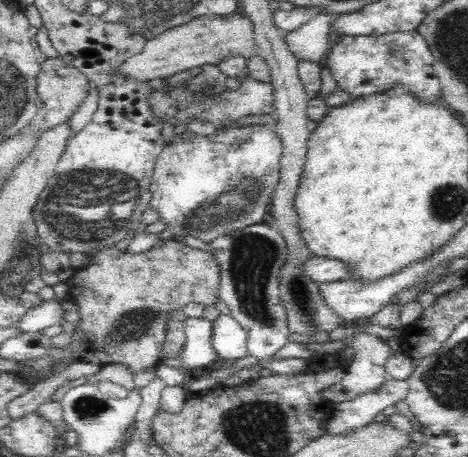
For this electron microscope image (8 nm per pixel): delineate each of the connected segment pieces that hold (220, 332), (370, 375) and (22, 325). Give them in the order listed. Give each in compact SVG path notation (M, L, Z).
M218 316L212 324L210 343L216 351L217 358L236 361L247 356L246 331L232 316Z
M356 332L352 336L350 342L351 347L354 350L352 359L349 360L346 374L339 380L339 384L330 387L328 390L322 390L322 396L333 403L343 403L346 401L354 400L357 396L372 394L372 392L380 392L382 384L386 384L389 378L388 370L385 368L385 364L389 359L391 349L389 345L376 335L370 333Z
M58 299L44 301L39 306L27 310L25 316L22 316L22 319L16 322L14 327L22 333L40 333L45 328L63 322L63 314L63 307Z

